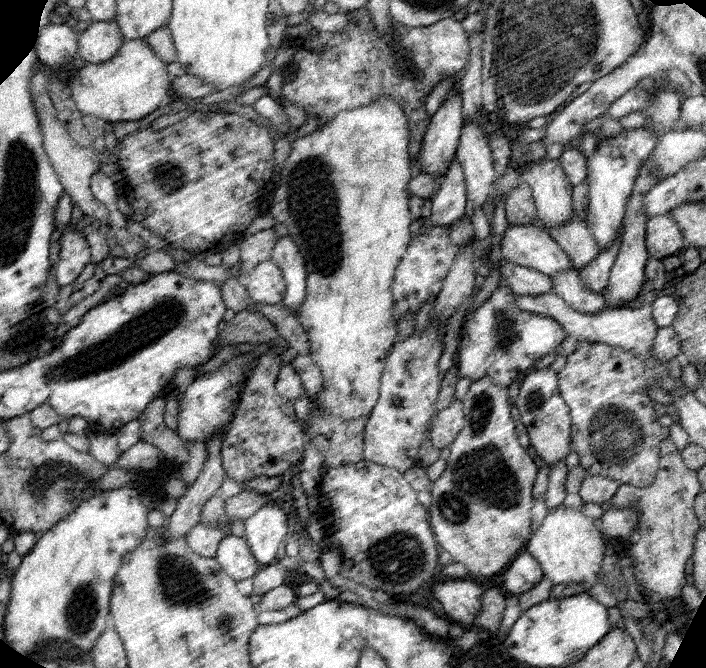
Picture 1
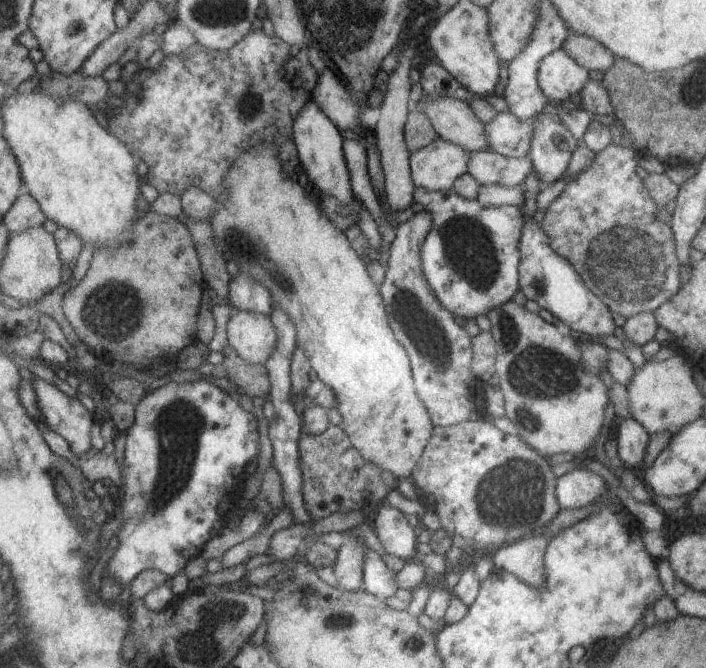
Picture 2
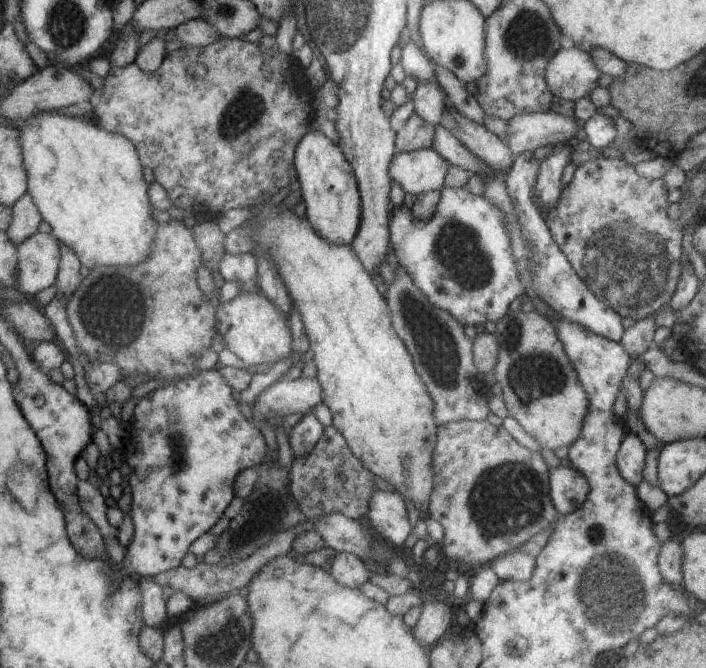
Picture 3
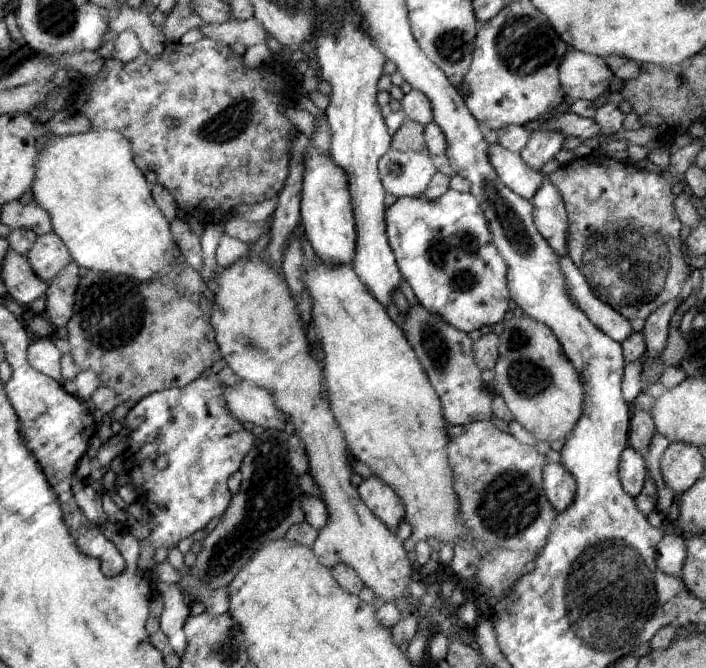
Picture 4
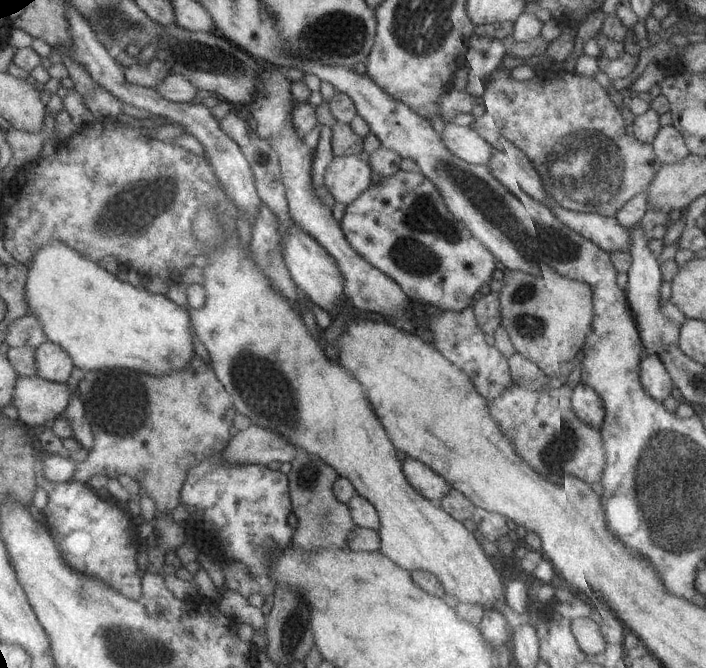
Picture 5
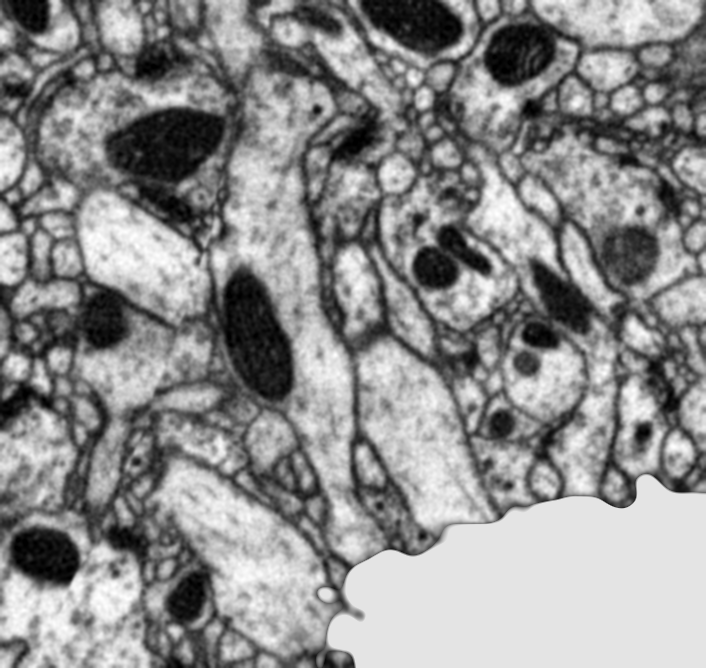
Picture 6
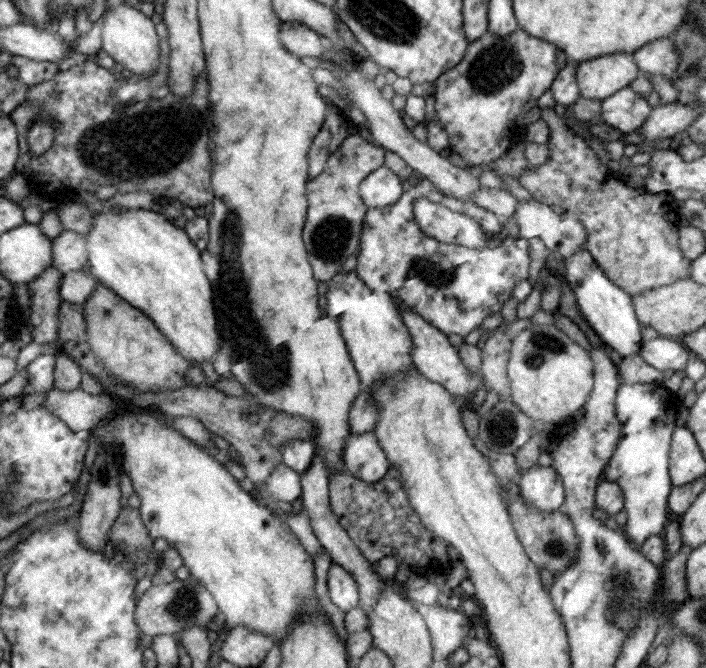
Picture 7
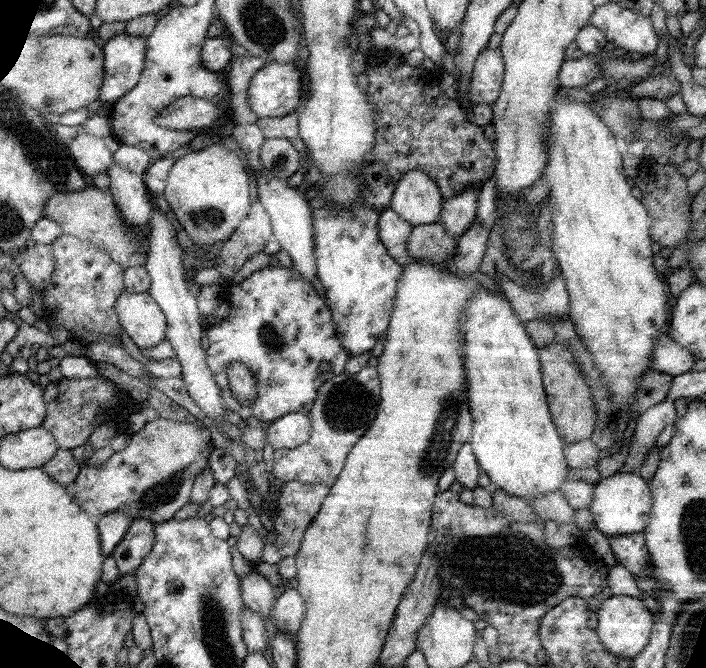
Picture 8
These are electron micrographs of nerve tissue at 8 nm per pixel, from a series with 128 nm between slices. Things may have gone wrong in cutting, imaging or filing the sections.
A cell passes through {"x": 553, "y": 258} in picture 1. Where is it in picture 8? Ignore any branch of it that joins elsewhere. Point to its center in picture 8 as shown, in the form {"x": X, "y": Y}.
{"x": 293, "y": 428}

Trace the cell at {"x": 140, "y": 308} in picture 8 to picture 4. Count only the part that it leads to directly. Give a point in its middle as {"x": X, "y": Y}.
{"x": 514, "y": 173}

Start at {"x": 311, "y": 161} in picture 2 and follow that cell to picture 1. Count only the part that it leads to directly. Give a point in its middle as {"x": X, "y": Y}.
{"x": 439, "y": 150}

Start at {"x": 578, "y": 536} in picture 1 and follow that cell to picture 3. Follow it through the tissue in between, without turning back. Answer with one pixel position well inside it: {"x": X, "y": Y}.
{"x": 674, "y": 411}

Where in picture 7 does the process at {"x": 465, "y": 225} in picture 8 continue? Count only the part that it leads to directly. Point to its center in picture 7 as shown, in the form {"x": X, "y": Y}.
{"x": 315, "y": 482}

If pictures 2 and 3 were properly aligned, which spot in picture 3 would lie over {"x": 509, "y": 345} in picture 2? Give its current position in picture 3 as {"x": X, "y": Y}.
{"x": 509, "y": 345}

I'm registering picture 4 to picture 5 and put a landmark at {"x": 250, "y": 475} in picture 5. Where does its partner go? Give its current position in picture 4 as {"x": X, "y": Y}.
{"x": 210, "y": 425}

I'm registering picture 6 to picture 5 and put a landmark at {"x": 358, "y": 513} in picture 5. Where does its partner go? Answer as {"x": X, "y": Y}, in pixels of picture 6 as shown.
{"x": 303, "y": 490}

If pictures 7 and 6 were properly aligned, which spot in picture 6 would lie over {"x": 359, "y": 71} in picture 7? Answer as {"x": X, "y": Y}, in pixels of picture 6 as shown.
{"x": 369, "y": 61}

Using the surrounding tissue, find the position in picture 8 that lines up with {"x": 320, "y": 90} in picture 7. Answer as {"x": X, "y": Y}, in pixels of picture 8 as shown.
{"x": 298, "y": 546}

